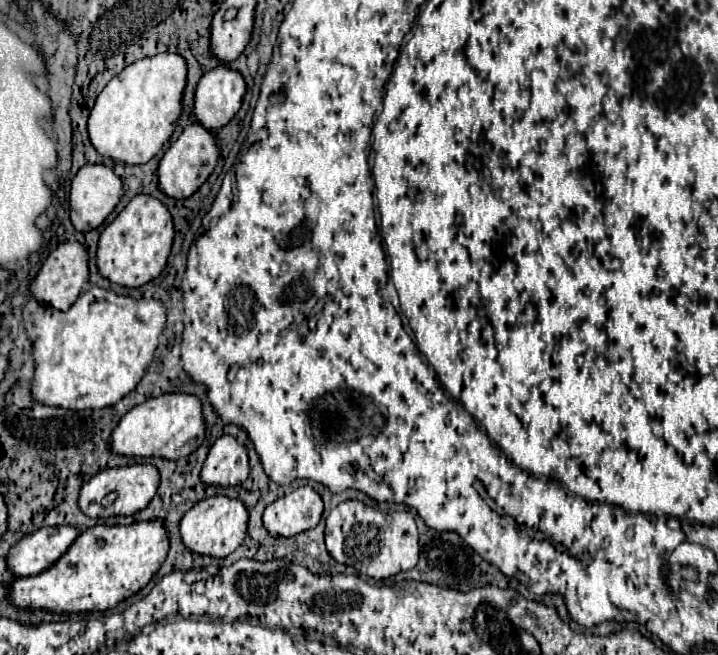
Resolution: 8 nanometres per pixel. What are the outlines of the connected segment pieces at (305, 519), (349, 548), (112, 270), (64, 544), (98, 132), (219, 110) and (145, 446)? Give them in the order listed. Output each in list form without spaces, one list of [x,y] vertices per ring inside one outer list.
[[[302,486],[278,498],[264,510],[264,526],[270,534],[280,534],[286,538],[296,536],[314,528],[322,518],[322,510],[322,496],[314,488]]]
[[[360,500],[340,502],[326,520],[326,548],[336,562],[356,568],[370,578],[390,578],[410,570],[418,560],[418,530],[416,520],[408,512],[382,512]]]
[[[138,194],[130,204],[104,228],[98,242],[98,270],[114,284],[138,288],[156,278],[168,260],[174,240],[174,220],[166,204],[154,196]]]
[[[48,526],[22,538],[8,554],[8,568],[16,576],[34,576],[50,568],[78,538],[76,526]]]
[[[156,54],[136,60],[114,76],[100,92],[88,120],[88,132],[94,148],[114,162],[146,164],[170,140],[182,114],[182,96],[186,88],[186,58],[180,54]]]
[[[220,64],[200,78],[194,96],[194,114],[206,130],[218,130],[240,110],[244,94],[244,76]]]
[[[170,392],[132,408],[114,428],[110,446],[116,454],[124,456],[160,456],[178,460],[192,454],[202,444],[204,434],[206,422],[202,414],[202,402],[192,394]]]

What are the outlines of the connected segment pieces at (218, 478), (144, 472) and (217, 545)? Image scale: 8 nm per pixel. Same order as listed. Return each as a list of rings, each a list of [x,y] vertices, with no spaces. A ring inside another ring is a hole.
[[[220,436],[204,462],[202,480],[212,486],[236,486],[248,478],[248,452],[234,436]]]
[[[132,464],[132,466],[120,466],[120,468],[104,468],[96,476],[92,476],[92,480],[88,480],[82,486],[80,508],[90,518],[108,518],[108,516],[118,516],[118,514],[132,516],[132,514],[136,514],[138,510],[142,510],[150,504],[152,496],[156,494],[158,484],[160,484],[160,472],[152,464]],[[112,490],[118,492],[118,498],[114,500],[114,504],[104,508],[102,498]]]
[[[218,494],[200,500],[184,514],[180,522],[180,534],[188,550],[196,554],[208,554],[214,558],[224,558],[242,544],[246,536],[246,526],[248,526],[248,510],[244,508],[244,502],[238,498],[228,498]]]

